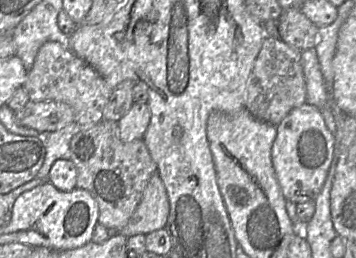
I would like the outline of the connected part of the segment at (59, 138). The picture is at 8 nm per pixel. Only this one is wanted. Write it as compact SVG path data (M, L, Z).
M71 123L64 128L54 131L39 133L45 146L44 162L37 173L37 179L48 179L53 163L58 159L70 159L70 141L81 129L77 123Z

